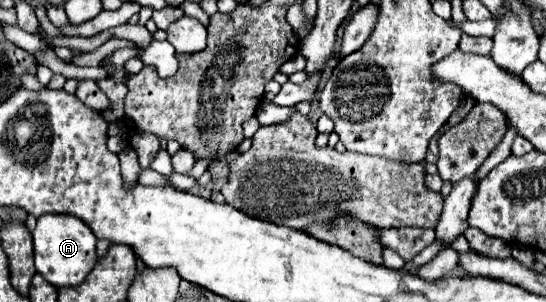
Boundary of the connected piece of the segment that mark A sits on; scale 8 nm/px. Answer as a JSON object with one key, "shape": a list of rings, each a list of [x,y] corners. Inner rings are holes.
{"shape":[[[46,214],[40,216],[34,228],[34,262],[36,270],[52,286],[76,286],[94,268],[96,262],[96,236],[76,216],[68,214]]]}

